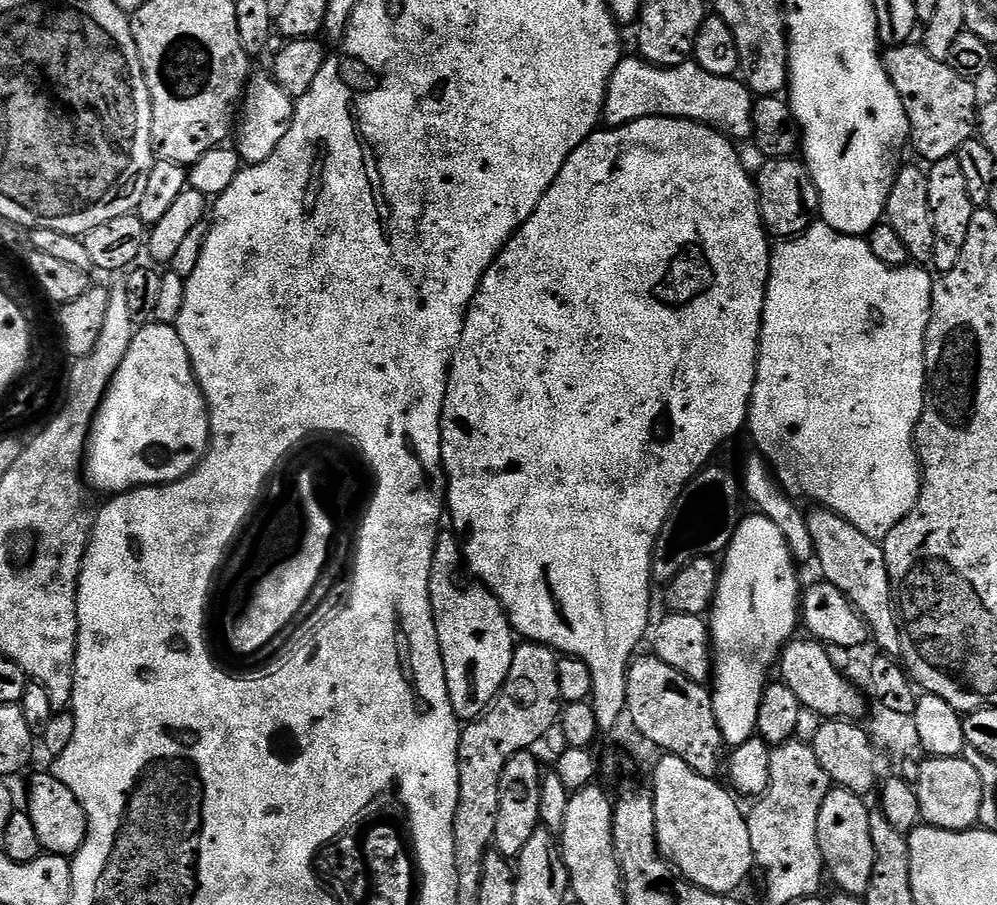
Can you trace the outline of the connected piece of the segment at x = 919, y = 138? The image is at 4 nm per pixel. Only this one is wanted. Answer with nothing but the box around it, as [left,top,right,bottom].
[883,42,978,162]

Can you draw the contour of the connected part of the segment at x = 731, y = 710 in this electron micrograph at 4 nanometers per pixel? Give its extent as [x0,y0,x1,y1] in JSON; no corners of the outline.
[710,515,802,749]

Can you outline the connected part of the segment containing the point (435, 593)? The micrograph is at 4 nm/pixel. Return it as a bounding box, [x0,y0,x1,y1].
[428,557,518,718]

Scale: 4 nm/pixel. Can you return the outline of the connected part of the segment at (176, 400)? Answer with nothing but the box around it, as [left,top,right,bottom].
[86,322,211,494]

